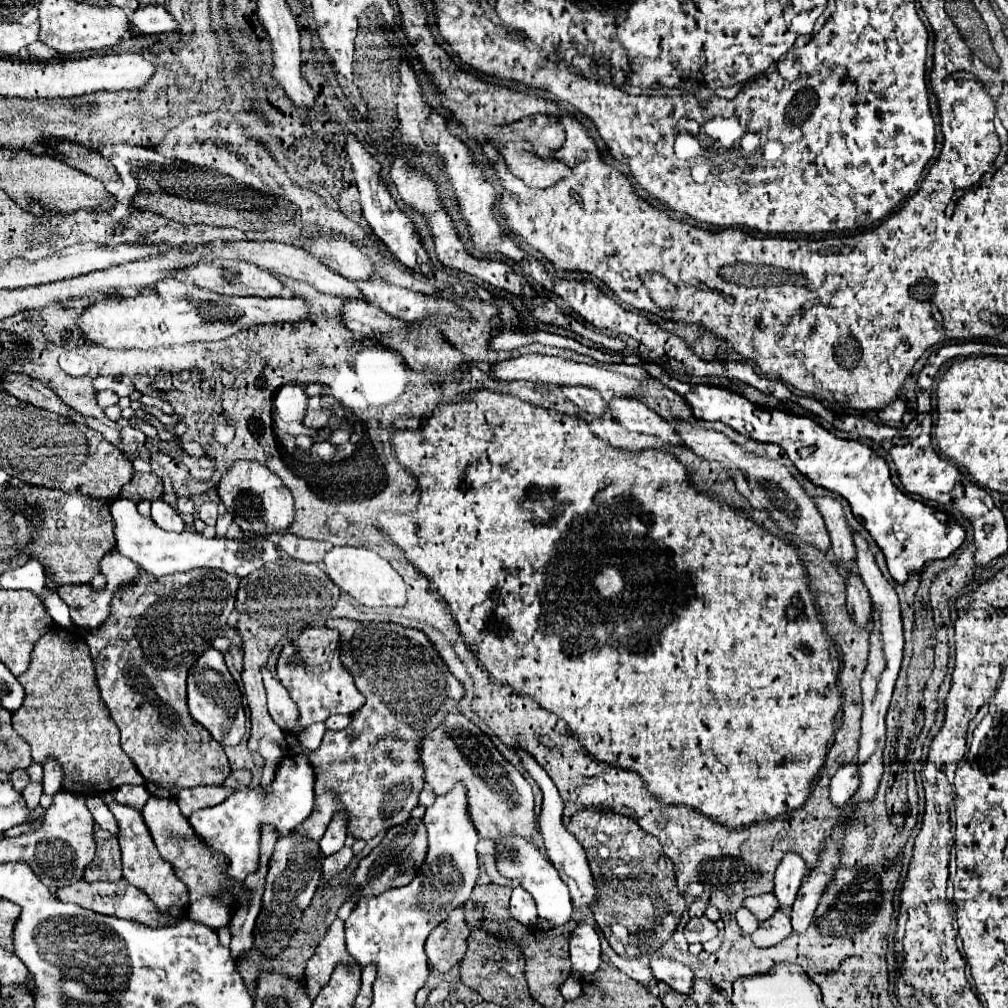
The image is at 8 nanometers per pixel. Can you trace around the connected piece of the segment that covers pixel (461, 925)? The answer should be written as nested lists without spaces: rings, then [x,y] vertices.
[[[463,908],[453,910],[453,914],[449,914],[449,918],[441,922],[425,942],[429,964],[439,972],[449,972],[457,966],[467,952],[469,932]]]

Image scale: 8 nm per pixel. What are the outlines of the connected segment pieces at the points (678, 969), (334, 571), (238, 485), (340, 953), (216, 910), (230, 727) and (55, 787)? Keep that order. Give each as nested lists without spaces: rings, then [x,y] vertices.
[[[655,956],[651,958],[651,972],[659,982],[669,984],[673,990],[689,994],[691,992],[691,982],[693,982],[693,972],[671,958],[663,958],[663,956]]]
[[[335,546],[323,560],[325,572],[329,578],[349,596],[353,596],[361,606],[367,608],[381,608],[381,606],[405,606],[407,592],[403,578],[397,574],[397,570],[391,568],[391,564],[381,558],[379,554],[365,550],[365,548],[349,548],[349,546]]]
[[[237,462],[219,482],[219,496],[241,526],[243,532],[267,536],[271,532],[285,532],[295,520],[295,504],[287,486],[259,462]]]
[[[339,918],[329,926],[325,938],[305,966],[305,986],[311,1000],[315,1000],[317,994],[327,986],[337,962],[351,962],[349,952],[345,950],[345,924]]]
[[[203,898],[189,906],[189,918],[201,922],[211,928],[223,928],[229,924],[229,910],[225,910],[225,902],[213,902],[213,898]]]
[[[215,648],[205,650],[191,666],[187,678],[187,704],[195,722],[199,722],[215,740],[227,746],[227,738],[243,738],[245,710],[241,704],[241,692],[233,676],[229,674],[223,654]]]
[[[47,758],[47,764],[43,764],[43,792],[45,794],[57,794],[63,784],[63,770],[57,760]]]

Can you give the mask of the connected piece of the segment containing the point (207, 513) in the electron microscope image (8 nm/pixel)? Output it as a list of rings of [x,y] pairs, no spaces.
[[[205,502],[201,508],[199,508],[199,518],[209,524],[209,526],[215,526],[215,520],[217,520],[217,504],[215,502]]]

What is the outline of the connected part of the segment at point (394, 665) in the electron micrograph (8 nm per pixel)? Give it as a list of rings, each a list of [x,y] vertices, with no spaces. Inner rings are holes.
[[[345,618],[327,620],[327,626],[339,630],[341,662],[355,678],[357,688],[365,688],[367,702],[355,714],[351,714],[351,722],[347,728],[337,732],[327,730],[321,748],[309,754],[315,766],[315,810],[305,822],[293,828],[293,834],[319,842],[335,814],[339,810],[345,810],[347,836],[369,842],[379,832],[385,832],[391,826],[399,824],[395,820],[401,820],[403,824],[411,818],[411,810],[419,804],[417,794],[425,784],[421,778],[421,764],[417,762],[417,742],[421,740],[421,736],[433,730],[433,726],[439,726],[443,722],[445,712],[457,708],[463,696],[463,686],[447,670],[423,632],[403,628],[399,624],[355,622]]]

